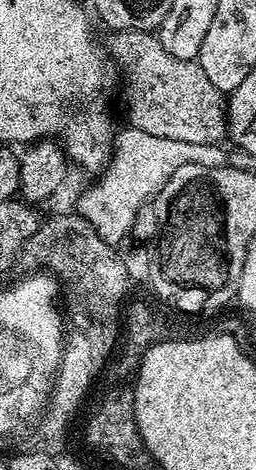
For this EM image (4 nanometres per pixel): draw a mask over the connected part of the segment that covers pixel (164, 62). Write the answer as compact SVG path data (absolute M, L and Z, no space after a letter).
M113 30L108 35L104 47L112 63L117 63L125 75L125 112L132 127L178 142L220 145L226 139L226 97L211 86L196 60L171 58L163 50L160 35L153 32Z

